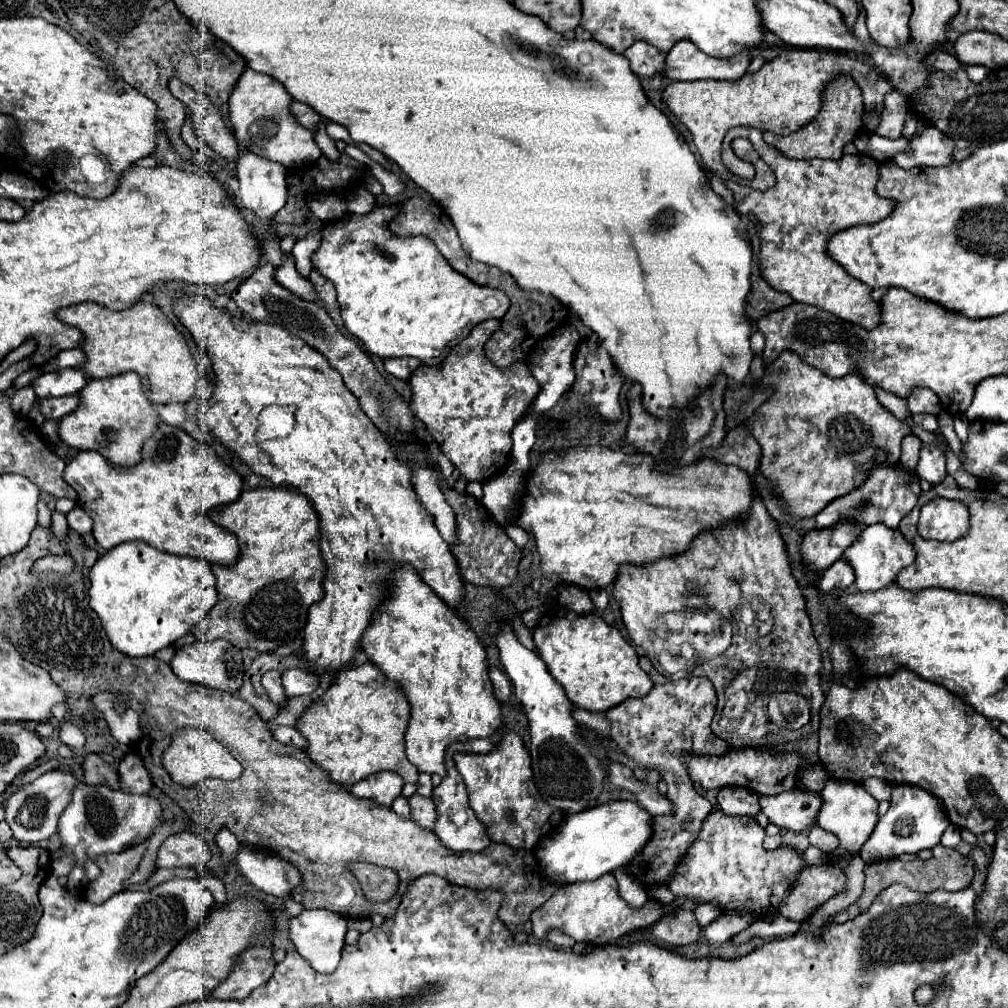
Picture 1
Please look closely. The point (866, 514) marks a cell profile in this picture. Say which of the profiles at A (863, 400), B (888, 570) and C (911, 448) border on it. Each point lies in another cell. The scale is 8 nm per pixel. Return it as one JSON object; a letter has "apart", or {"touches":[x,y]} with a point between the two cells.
{"A":{"touches":[863,480]},"B":{"touches":[882,524]},"C":{"touches":[905,467]}}

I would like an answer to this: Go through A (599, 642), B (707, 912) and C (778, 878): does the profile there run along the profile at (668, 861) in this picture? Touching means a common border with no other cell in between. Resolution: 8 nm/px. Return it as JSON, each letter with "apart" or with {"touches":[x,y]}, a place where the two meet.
{"A":{"touches":[623,700]},"B":"apart","C":{"touches":[690,847]}}

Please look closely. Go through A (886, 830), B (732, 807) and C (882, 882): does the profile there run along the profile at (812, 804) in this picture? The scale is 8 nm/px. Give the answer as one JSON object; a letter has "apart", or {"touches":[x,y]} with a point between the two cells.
{"A":"apart","B":{"touches":[759,803]},"C":"apart"}

